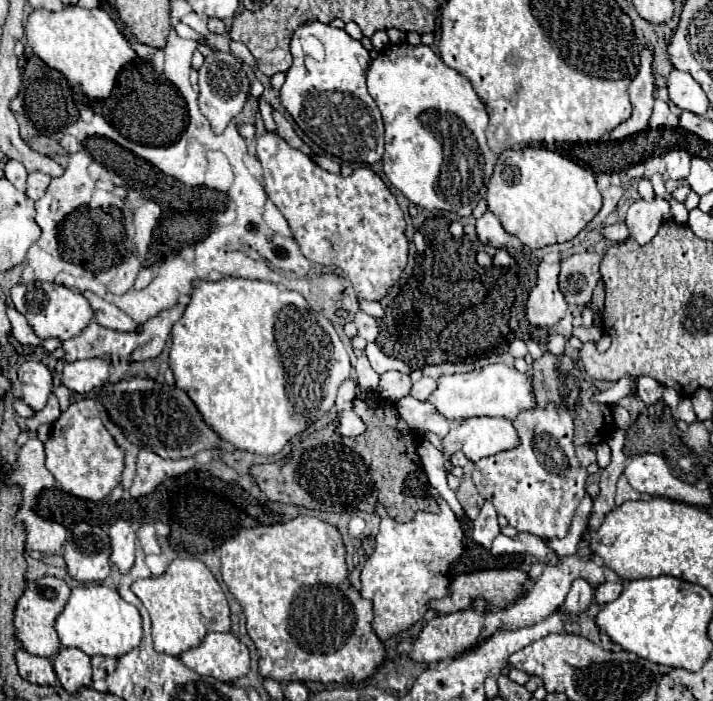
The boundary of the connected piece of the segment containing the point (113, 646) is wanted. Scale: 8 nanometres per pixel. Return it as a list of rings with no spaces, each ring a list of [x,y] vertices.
[[[83,584],[71,590],[71,598],[65,610],[55,622],[55,630],[63,646],[73,646],[89,656],[119,658],[137,648],[143,636],[139,610],[125,602],[117,590],[105,584]]]

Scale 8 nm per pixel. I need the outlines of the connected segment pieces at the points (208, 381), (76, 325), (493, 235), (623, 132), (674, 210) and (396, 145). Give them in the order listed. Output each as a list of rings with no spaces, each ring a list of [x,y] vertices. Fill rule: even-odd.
[[[233,276],[223,278],[219,282],[195,282],[193,292],[191,292],[191,302],[187,304],[181,320],[175,322],[175,326],[171,330],[171,336],[173,336],[173,342],[171,342],[171,352],[169,352],[169,366],[171,366],[173,374],[175,374],[177,388],[187,392],[187,396],[193,400],[199,414],[203,416],[205,424],[213,432],[217,432],[223,440],[231,442],[237,450],[247,450],[247,452],[255,452],[255,454],[263,454],[263,456],[279,454],[283,450],[283,446],[293,436],[303,432],[317,418],[325,416],[335,404],[337,388],[343,384],[343,380],[349,378],[349,372],[351,372],[349,356],[347,356],[345,346],[343,346],[341,338],[337,336],[333,324],[323,314],[309,310],[309,304],[305,302],[305,298],[301,294],[291,292],[291,290],[281,290],[271,282],[233,278]]]
[[[49,282],[19,284],[19,286],[13,286],[11,300],[17,312],[21,312],[27,318],[35,336],[39,336],[41,340],[45,338],[57,338],[61,342],[69,340],[81,334],[87,328],[87,324],[93,320],[93,310],[89,300],[81,292],[67,288],[63,284],[49,284]]]
[[[485,212],[477,220],[477,234],[479,234],[479,240],[481,242],[491,244],[491,246],[505,246],[507,236],[509,236],[505,232],[505,228],[501,226],[501,222],[491,212]]]
[[[643,50],[641,54],[641,68],[635,80],[629,86],[629,96],[633,104],[633,114],[629,120],[619,124],[611,134],[609,140],[623,140],[631,134],[637,134],[647,128],[649,118],[651,118],[651,108],[653,108],[653,90],[655,90],[655,78],[651,72],[651,52]]]
[[[671,198],[669,200],[669,204],[671,204],[671,218],[675,220],[675,222],[687,222],[687,208],[685,208],[685,204],[683,202],[677,202],[675,198]]]
[[[403,42],[379,52],[367,72],[367,86],[385,124],[385,154],[381,162],[387,180],[419,208],[469,216],[477,202],[485,198],[497,162],[497,154],[485,140],[485,128],[489,122],[485,104],[479,100],[469,80],[461,78],[455,70],[449,70],[429,46],[411,46]]]

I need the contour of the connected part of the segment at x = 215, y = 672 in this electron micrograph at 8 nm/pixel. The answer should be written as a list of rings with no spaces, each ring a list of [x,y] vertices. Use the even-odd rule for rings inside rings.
[[[211,632],[201,646],[187,650],[179,658],[191,670],[223,682],[233,682],[249,672],[249,648],[231,632]]]

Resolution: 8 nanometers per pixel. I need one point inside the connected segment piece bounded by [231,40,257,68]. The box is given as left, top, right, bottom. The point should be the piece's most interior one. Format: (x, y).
(240, 50)

